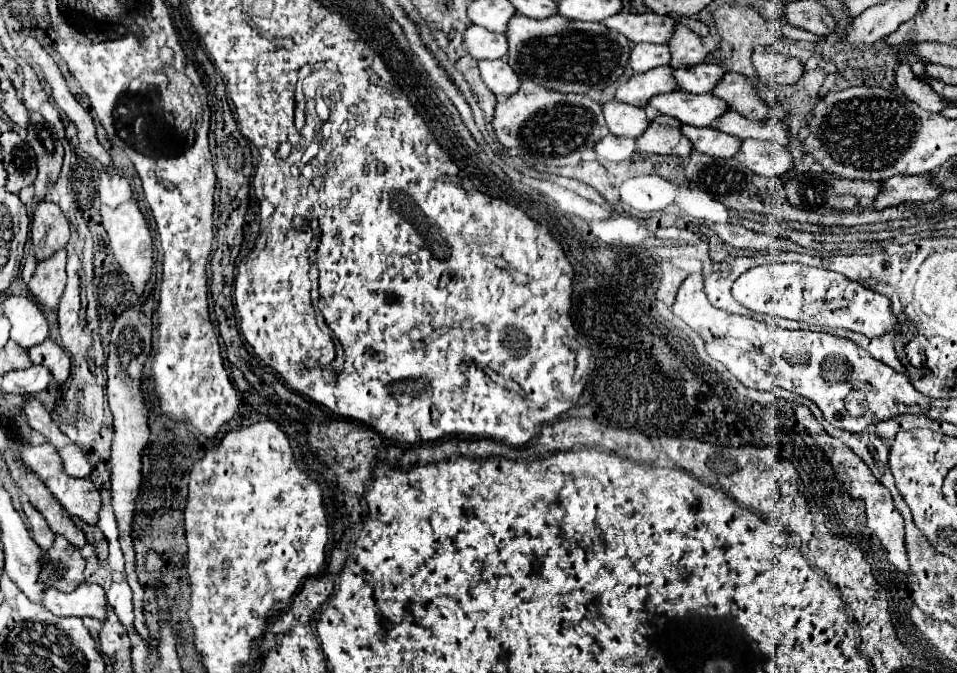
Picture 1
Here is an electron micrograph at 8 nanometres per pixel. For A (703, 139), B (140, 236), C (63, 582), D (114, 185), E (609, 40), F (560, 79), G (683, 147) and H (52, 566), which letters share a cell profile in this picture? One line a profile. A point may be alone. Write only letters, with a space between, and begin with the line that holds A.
A
B
C H
D
E F
G

